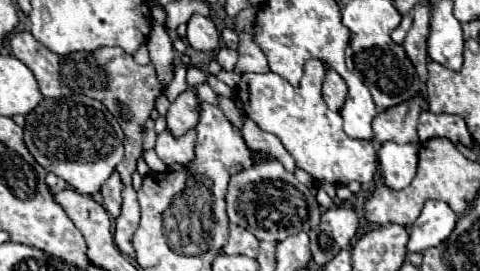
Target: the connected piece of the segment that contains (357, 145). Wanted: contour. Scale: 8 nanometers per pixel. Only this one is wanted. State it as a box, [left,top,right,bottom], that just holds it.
[237,59,377,185]

